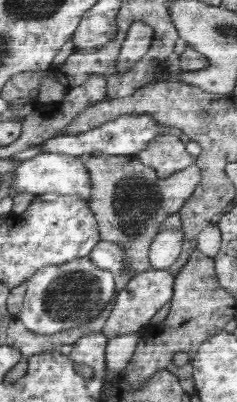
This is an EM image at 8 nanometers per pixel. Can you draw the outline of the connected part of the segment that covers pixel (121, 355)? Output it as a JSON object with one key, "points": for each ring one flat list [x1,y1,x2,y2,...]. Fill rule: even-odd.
{"points":[[140,331,135,333,127,333,127,335,119,335,110,339,106,345,105,361,106,361,106,379,104,385,108,385,109,377,119,375,124,371,135,351]]}

